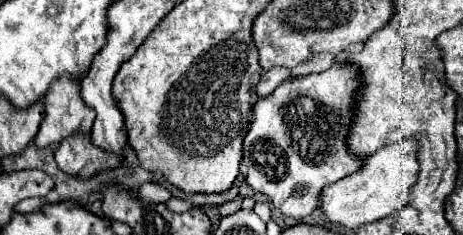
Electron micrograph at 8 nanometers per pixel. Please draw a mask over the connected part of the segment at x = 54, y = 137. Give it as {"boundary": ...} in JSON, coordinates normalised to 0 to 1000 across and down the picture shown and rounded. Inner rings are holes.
{"boundary":[[[134,332],[134,349],[95,417],[95,511],[73,613],[86,638],[99,638],[99,621],[125,621],[143,579],[190,570],[203,494],[207,485],[186,460],[173,417],[173,357]]]}

